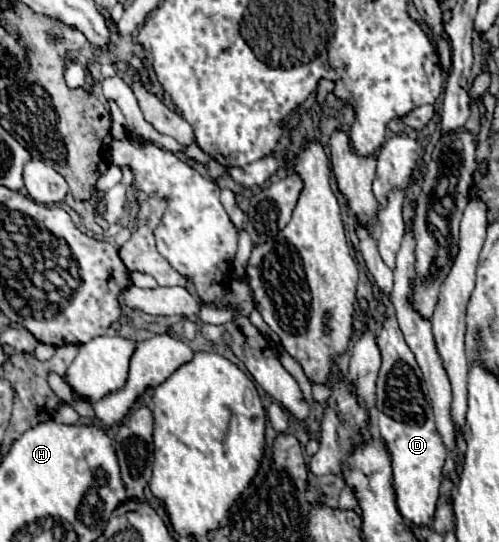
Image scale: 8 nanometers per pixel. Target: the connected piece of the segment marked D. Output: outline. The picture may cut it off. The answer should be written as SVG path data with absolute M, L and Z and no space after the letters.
M388 307L386 321L378 335L378 347L382 351L382 367L376 389L376 425L384 447L392 461L392 485L396 493L396 507L400 515L414 525L428 525L434 517L440 483L442 483L442 467L446 461L446 445L442 435L436 429L434 413L430 409L426 391L418 377L418 363L406 345L402 331L398 329L394 307Z

